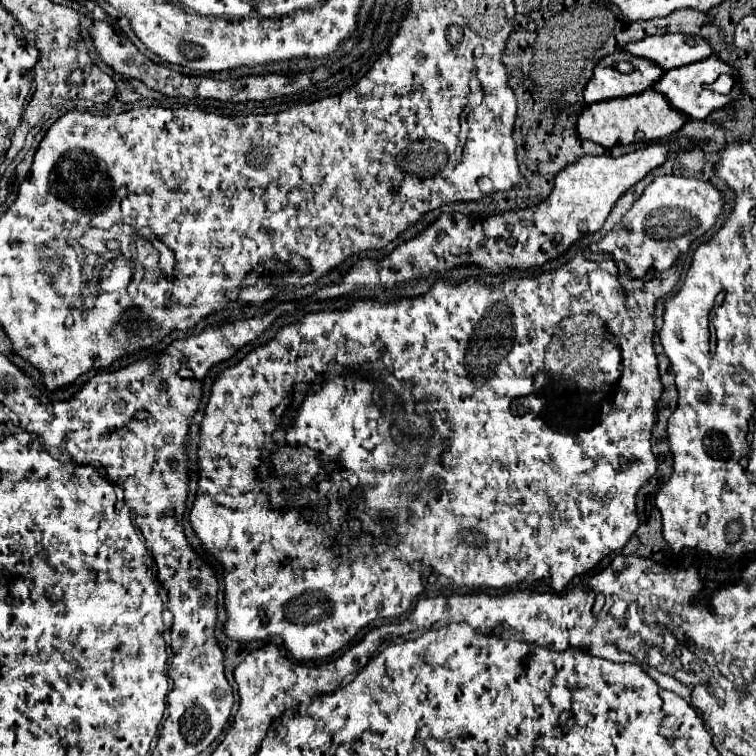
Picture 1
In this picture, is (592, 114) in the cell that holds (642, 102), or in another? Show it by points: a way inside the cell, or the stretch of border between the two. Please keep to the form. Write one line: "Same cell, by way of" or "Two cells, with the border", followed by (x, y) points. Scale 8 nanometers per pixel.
Same cell, by way of (617, 111)

